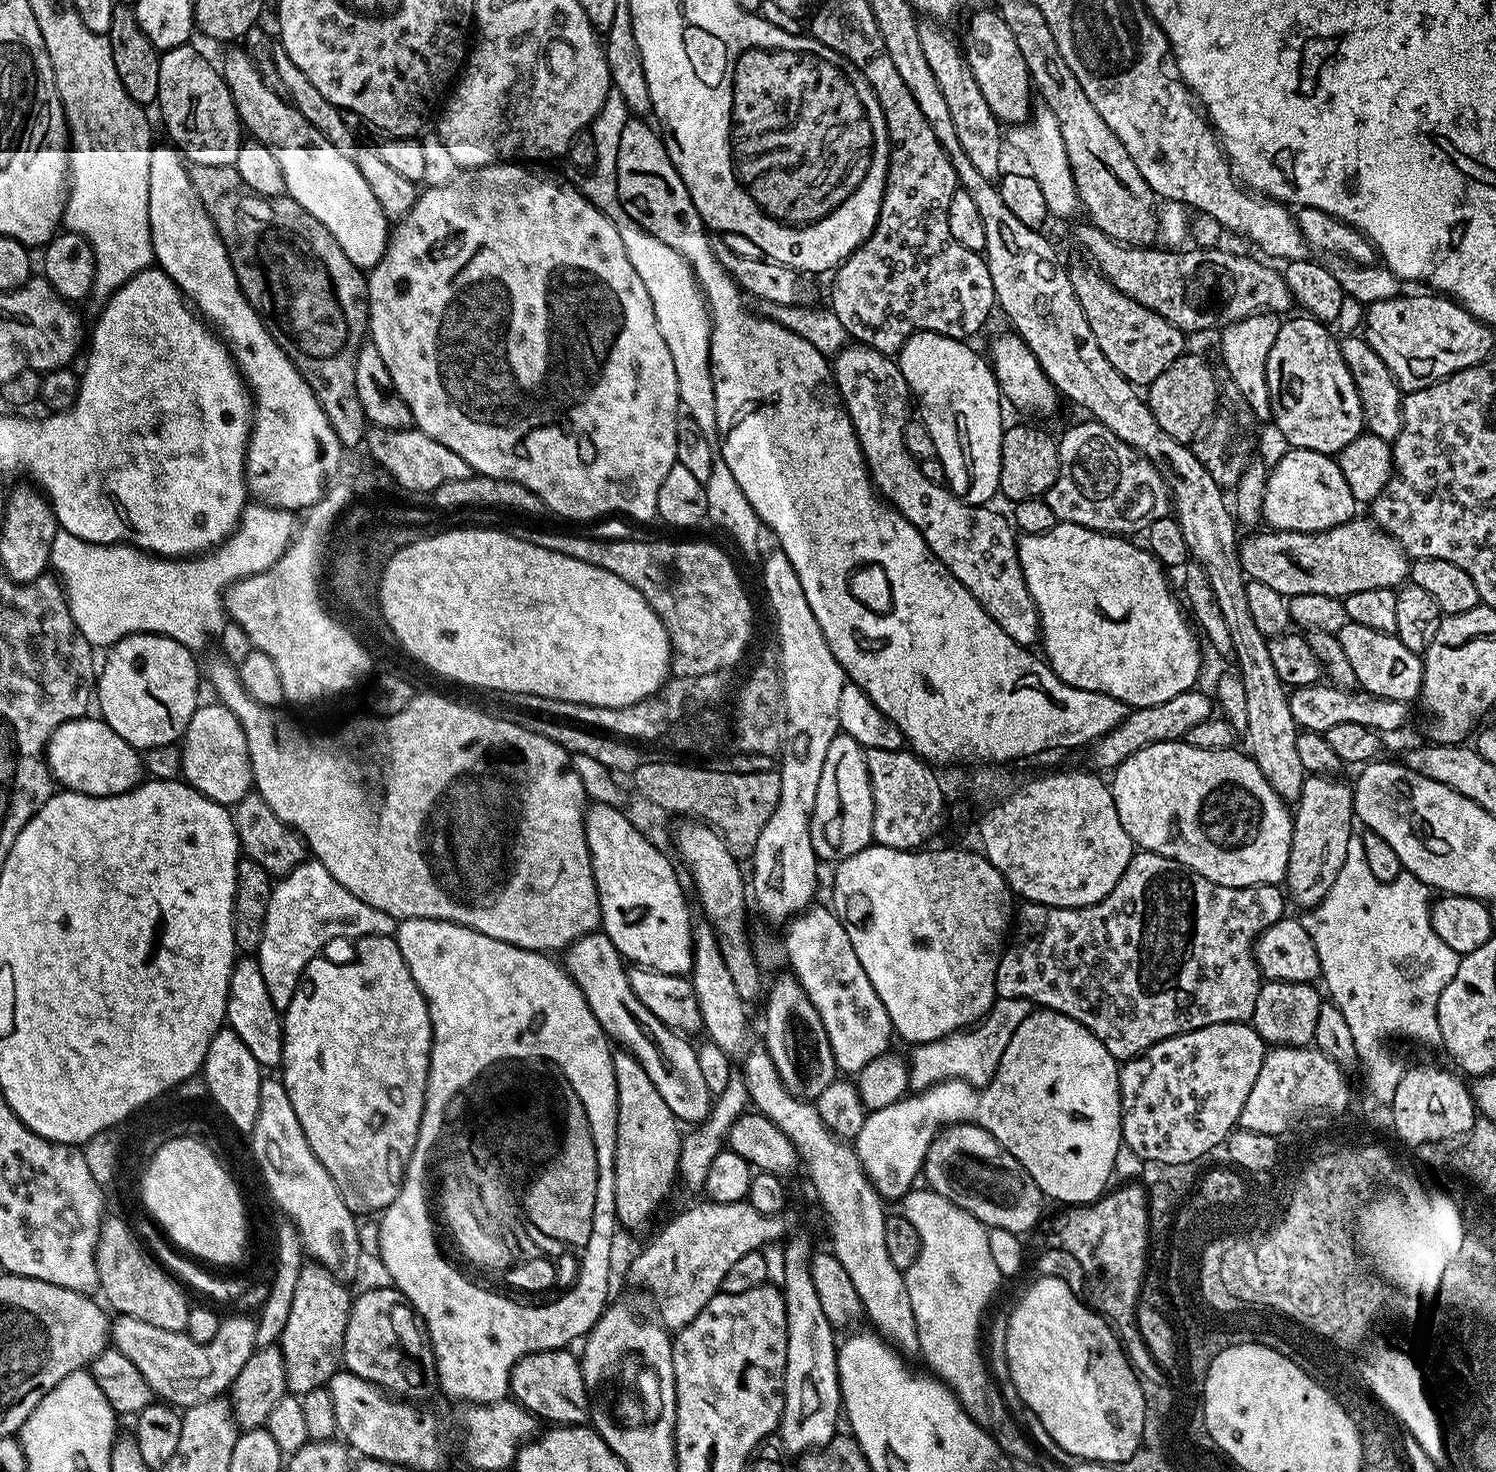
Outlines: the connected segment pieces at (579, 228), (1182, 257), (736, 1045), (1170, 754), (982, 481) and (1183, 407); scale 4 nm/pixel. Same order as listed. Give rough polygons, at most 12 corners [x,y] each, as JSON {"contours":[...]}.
{"contours":[[[548,166],[425,187],[368,278],[412,424],[657,519],[678,374]],[[1089,222],[1087,263],[1185,334],[1294,304],[1271,263],[1129,246]],[[710,923],[692,929],[692,989],[707,1039],[737,1054],[748,1040]],[[1167,740],[1111,773],[1137,849],[1279,885],[1294,816],[1251,755]],[[916,332],[922,419],[944,484],[984,506],[1000,490],[1006,421],[991,363]],[[1185,354],[1146,385],[1154,422],[1191,445],[1217,411],[1213,365]]]}

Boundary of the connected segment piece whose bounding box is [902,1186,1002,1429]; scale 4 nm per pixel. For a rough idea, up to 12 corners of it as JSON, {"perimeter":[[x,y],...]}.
{"perimeter":[[927,1186],[903,1197],[919,1353],[992,1425],[980,1319],[1002,1277],[988,1228]]}

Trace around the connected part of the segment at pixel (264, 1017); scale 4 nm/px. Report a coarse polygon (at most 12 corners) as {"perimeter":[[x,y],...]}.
{"perimeter":[[260,961],[232,965],[227,1027],[261,1069],[284,1058],[282,1014],[270,1002]]}

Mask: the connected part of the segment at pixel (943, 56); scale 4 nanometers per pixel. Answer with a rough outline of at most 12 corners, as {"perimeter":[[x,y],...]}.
{"perimeter":[[921,23],[922,54],[958,142],[982,175],[1001,175],[1002,125],[961,41]]}

